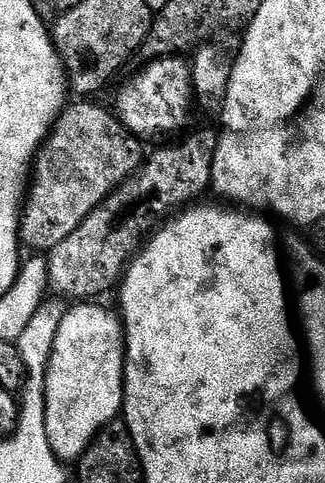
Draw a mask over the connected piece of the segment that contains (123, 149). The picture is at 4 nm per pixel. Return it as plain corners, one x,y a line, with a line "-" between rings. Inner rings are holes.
75,101
72,105
64,106
60,111
58,119
55,120
49,134
43,140
34,160
33,160
33,174
29,179
29,190
25,195
25,202
21,207
21,214
19,216
19,237
24,248
32,247
32,252
35,253
50,253
57,245
61,245
61,241
65,241
65,237
69,237
69,233
73,233
73,229
77,229
77,225
81,225
81,221
85,221
85,217
93,211
109,192
114,187
120,186
136,170
137,162
135,163
135,143
136,140
132,138
126,127
119,122
118,118
110,110
107,111
103,107
98,107
97,104
91,103
95,101

